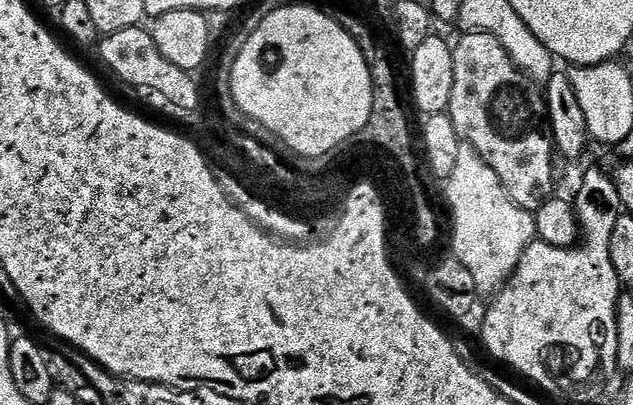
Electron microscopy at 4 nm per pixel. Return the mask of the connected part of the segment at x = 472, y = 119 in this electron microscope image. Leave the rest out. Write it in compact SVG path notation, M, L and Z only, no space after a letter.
M469 32L460 35L459 41L453 44L453 94L451 95L451 106L449 115L453 126L459 132L460 141L466 142L475 153L478 154L487 165L495 171L497 178L501 178L501 182L505 186L505 190L509 194L509 198L513 198L513 202L517 202L517 206L521 206L525 211L532 214L538 212L539 207L546 200L552 199L556 195L555 192L555 152L557 156L557 148L553 143L552 137L545 134L545 96L542 91L533 83L530 76L525 75L509 58L509 54L505 50L505 46L501 46L501 42L495 36L490 36L484 32Z

